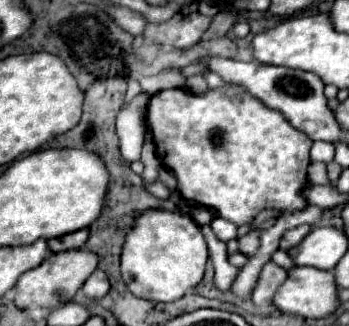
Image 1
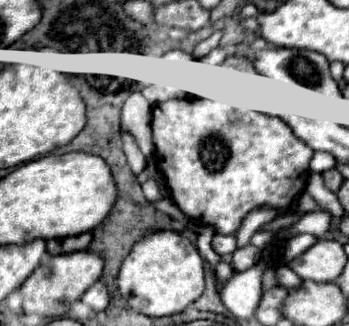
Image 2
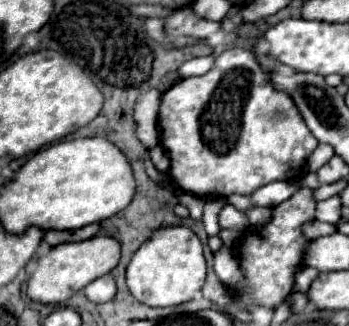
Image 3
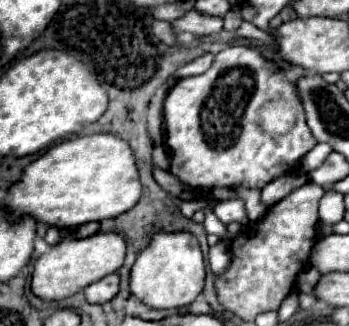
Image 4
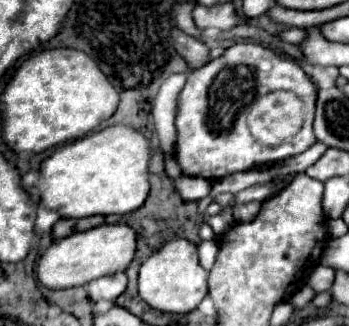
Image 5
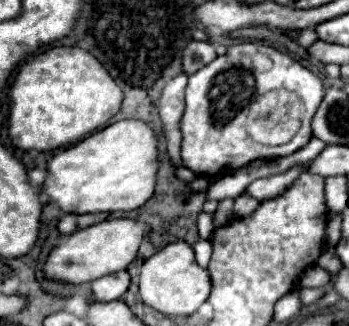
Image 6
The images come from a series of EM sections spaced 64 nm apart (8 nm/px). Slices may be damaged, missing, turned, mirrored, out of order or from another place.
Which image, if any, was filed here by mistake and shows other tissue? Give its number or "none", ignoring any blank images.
none

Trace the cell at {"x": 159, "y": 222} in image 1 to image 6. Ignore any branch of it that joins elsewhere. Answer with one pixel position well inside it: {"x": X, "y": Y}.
{"x": 171, "y": 280}

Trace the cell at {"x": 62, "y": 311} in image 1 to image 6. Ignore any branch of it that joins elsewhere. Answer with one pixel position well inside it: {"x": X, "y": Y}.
{"x": 62, "y": 325}

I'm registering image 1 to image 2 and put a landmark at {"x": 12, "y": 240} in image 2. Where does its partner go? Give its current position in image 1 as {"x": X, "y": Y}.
{"x": 13, "y": 238}

